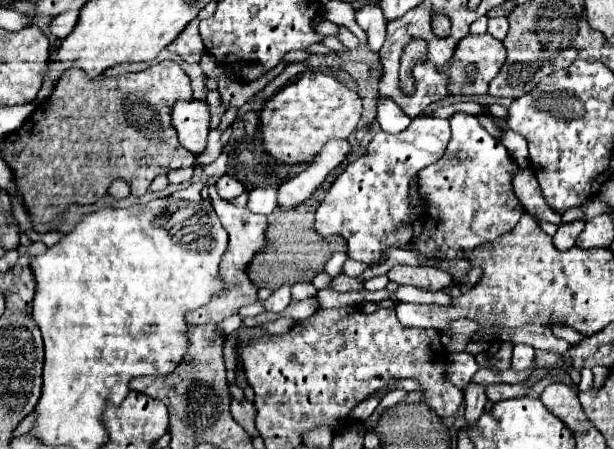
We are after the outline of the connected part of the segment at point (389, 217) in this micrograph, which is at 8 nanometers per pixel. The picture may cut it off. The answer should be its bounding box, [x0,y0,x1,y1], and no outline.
[315,117,449,265]

